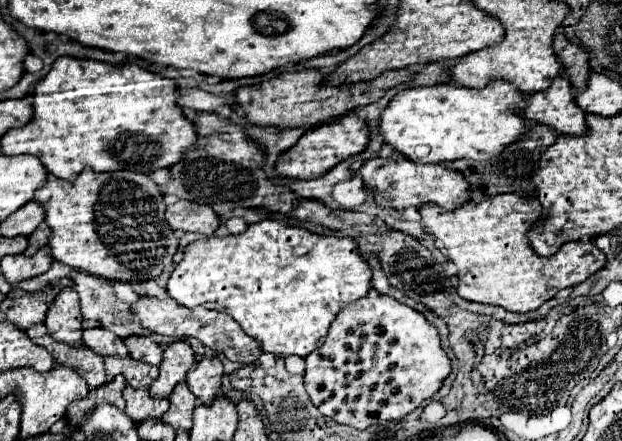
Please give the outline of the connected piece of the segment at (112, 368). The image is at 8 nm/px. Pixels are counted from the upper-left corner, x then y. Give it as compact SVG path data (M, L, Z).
M107 356L105 372L107 372L107 382L113 380L117 374L123 374L131 388L149 388L157 378L159 368L151 366L147 362L137 362L131 356L127 356L127 358Z

